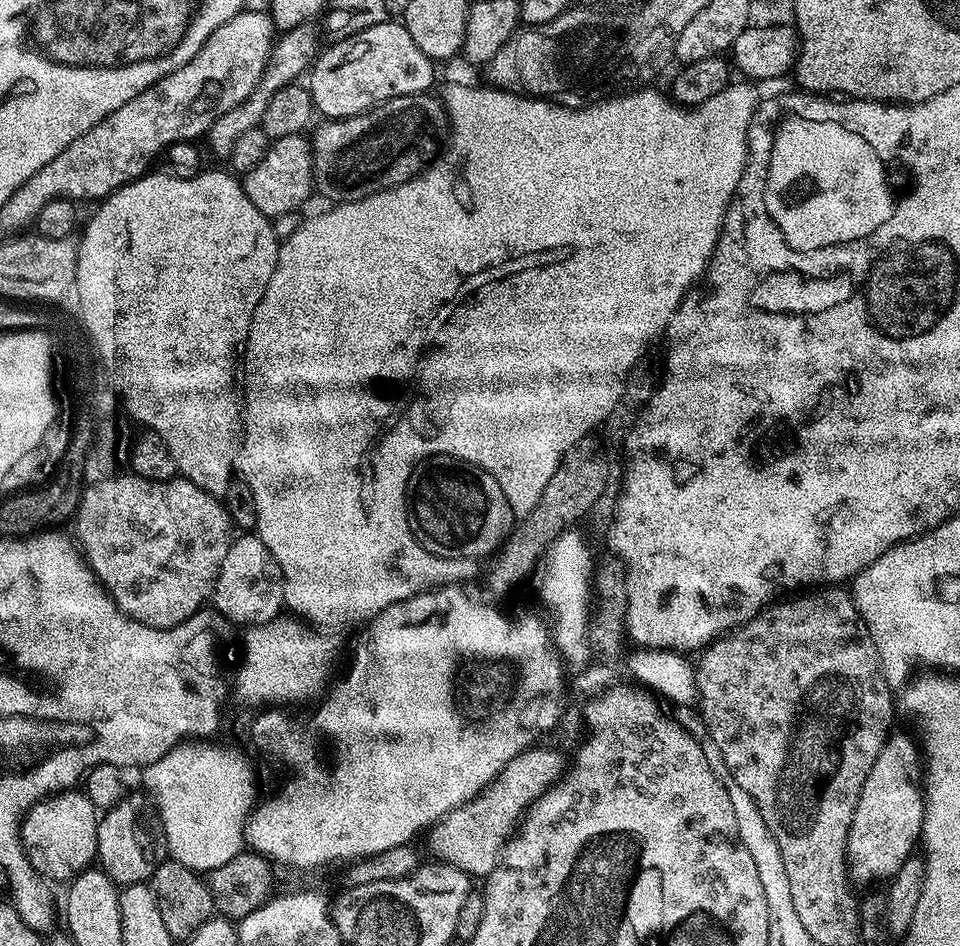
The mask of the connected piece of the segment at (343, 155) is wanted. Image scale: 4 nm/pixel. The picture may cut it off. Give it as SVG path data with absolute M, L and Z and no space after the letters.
M432 94L390 98L359 112L357 116L351 116L346 120L325 119L323 123L316 133L311 133L310 143L314 188L317 193L321 192L328 202L361 200L420 175L443 153L450 136L449 116L444 108L443 99L436 97L435 100Z

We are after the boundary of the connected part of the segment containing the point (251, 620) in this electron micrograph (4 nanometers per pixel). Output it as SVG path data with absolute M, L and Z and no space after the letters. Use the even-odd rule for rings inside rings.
M244 534L229 544L210 598L217 609L214 610L236 624L260 627L279 617L279 610L285 605L283 576L277 560L259 535Z

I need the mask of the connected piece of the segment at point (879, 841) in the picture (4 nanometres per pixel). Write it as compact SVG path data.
M889 735L884 749L878 754L878 758L874 758L874 766L870 766L870 774L866 774L866 782L862 784L862 794L854 812L854 822L850 824L848 867L857 881L868 880L871 876L895 876L902 862L906 862L906 858L913 855L915 848L912 847L918 844L924 830L926 796L921 785L919 788L912 781L916 776L916 763L919 762L920 756L916 753L916 744L910 737L896 735Z

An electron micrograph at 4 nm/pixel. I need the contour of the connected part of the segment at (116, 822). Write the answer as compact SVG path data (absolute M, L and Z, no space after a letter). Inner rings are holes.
M143 791L125 795L99 817L96 825L96 860L99 867L112 879L117 886L142 884L151 881L158 863L156 851L162 848L162 829L160 814L156 810L153 797Z

